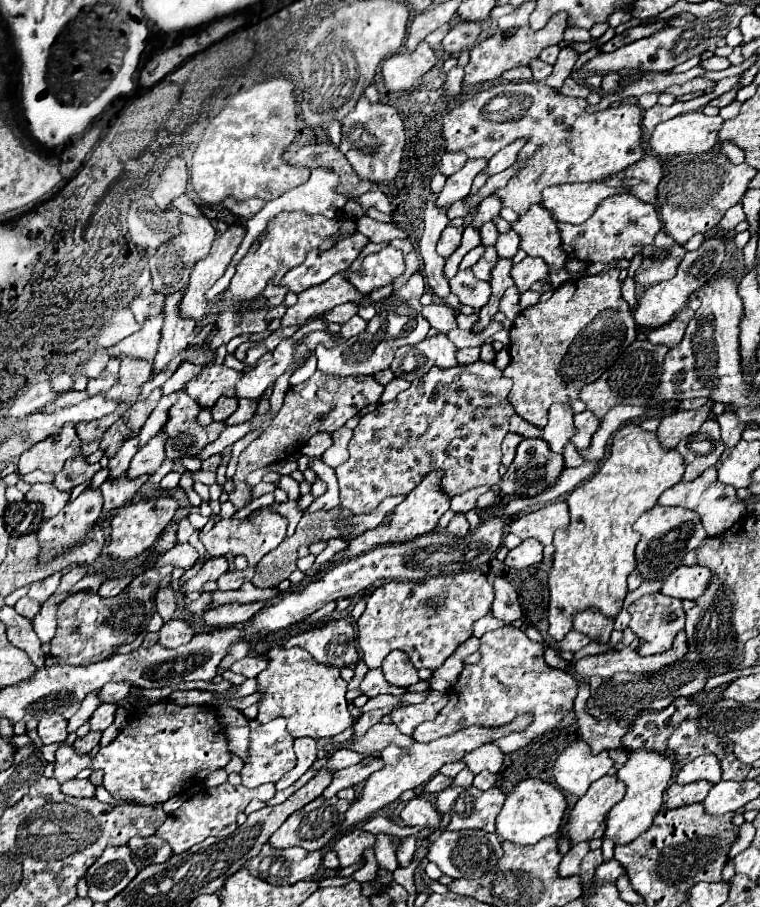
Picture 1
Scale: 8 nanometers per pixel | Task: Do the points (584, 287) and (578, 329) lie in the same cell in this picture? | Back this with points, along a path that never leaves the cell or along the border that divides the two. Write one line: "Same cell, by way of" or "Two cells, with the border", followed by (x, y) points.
Same cell, by way of (584, 308)

